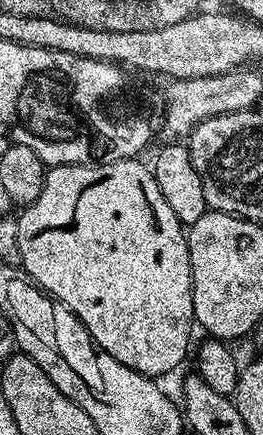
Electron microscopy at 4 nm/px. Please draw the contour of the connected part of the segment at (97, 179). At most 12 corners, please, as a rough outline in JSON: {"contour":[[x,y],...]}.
{"contour":[[143,160],[54,165],[20,265],[118,363],[194,330],[185,226]]}

